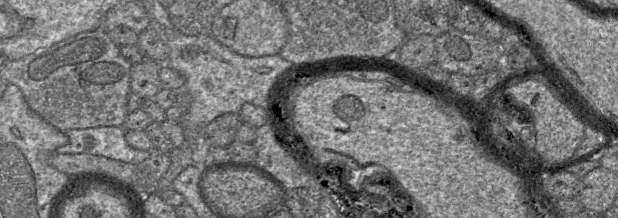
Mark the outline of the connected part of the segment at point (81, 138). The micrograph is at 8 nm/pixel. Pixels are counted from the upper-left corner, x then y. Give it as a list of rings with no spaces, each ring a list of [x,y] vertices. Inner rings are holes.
[[[123,126],[72,129],[66,132],[68,143],[57,148],[56,153],[87,153],[138,165],[156,152],[131,147],[125,139],[125,132]]]

